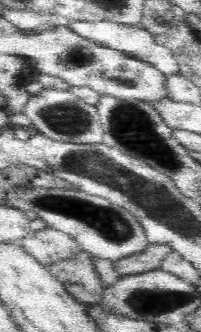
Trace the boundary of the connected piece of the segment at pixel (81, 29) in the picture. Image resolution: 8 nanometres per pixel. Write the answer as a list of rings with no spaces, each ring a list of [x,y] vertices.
[[[103,21],[103,23],[69,23],[68,27],[84,39],[89,39],[101,47],[109,47],[118,51],[123,51],[131,56],[135,56],[141,61],[152,63],[155,68],[167,77],[181,76],[181,66],[175,55],[163,44],[160,44],[157,37],[148,33],[139,25],[121,24],[113,21]]]

